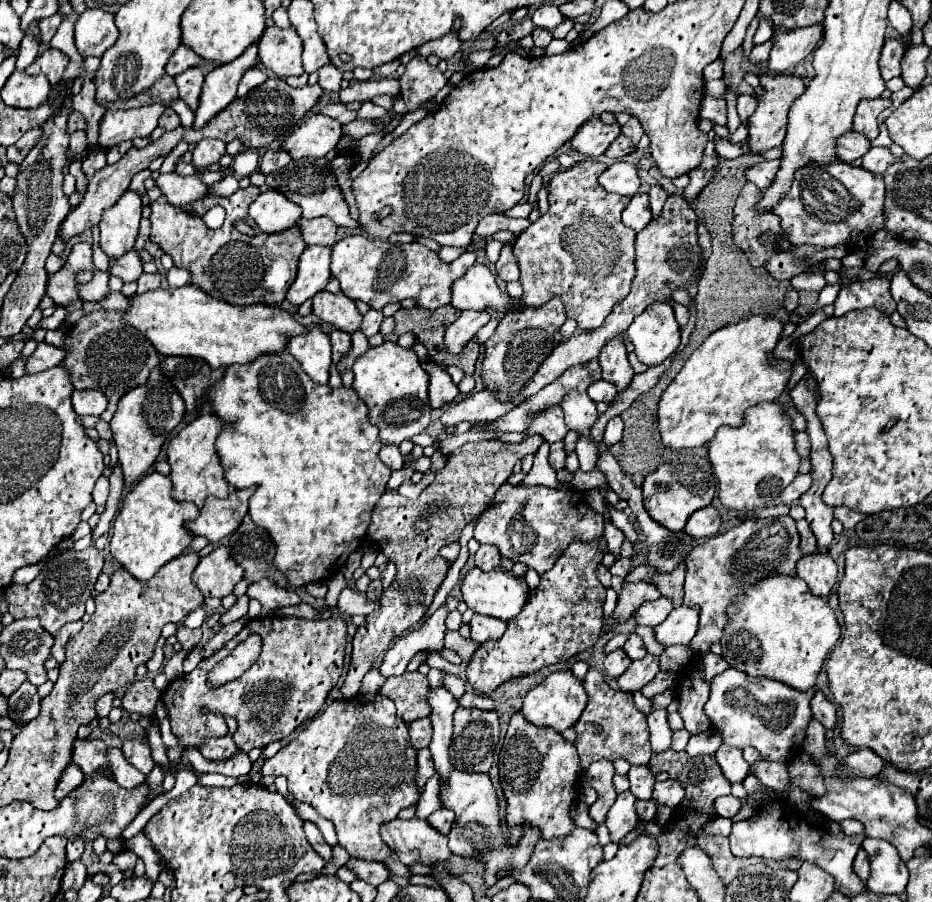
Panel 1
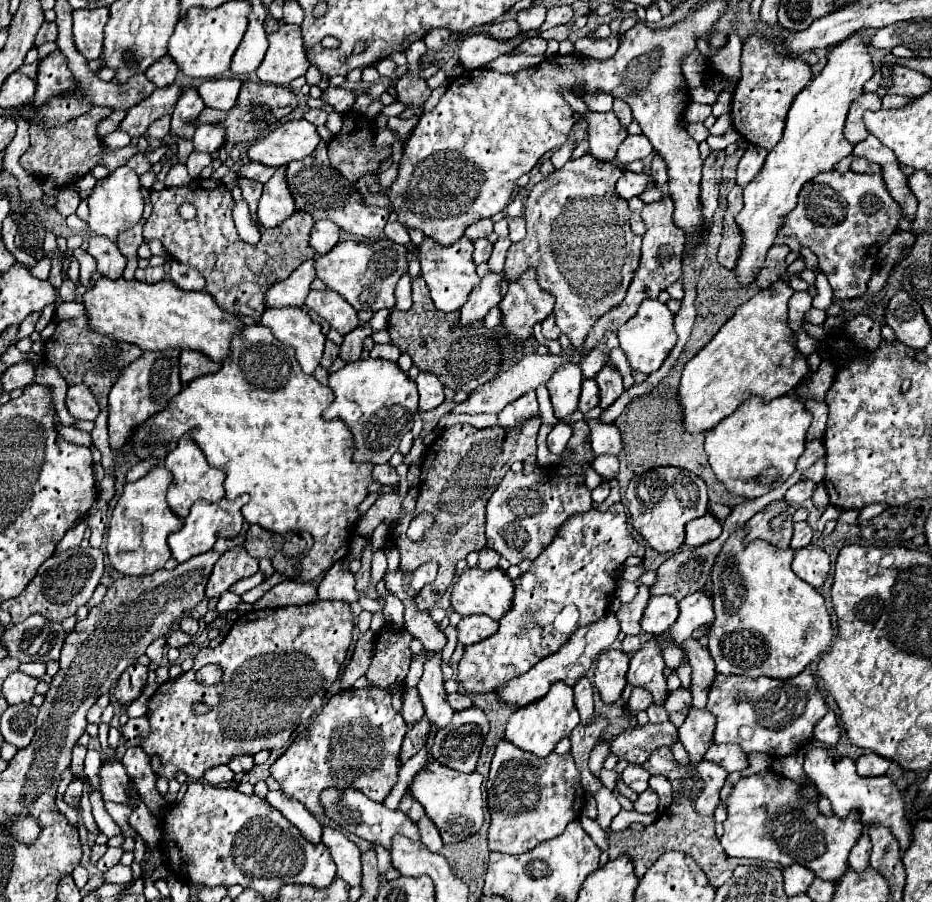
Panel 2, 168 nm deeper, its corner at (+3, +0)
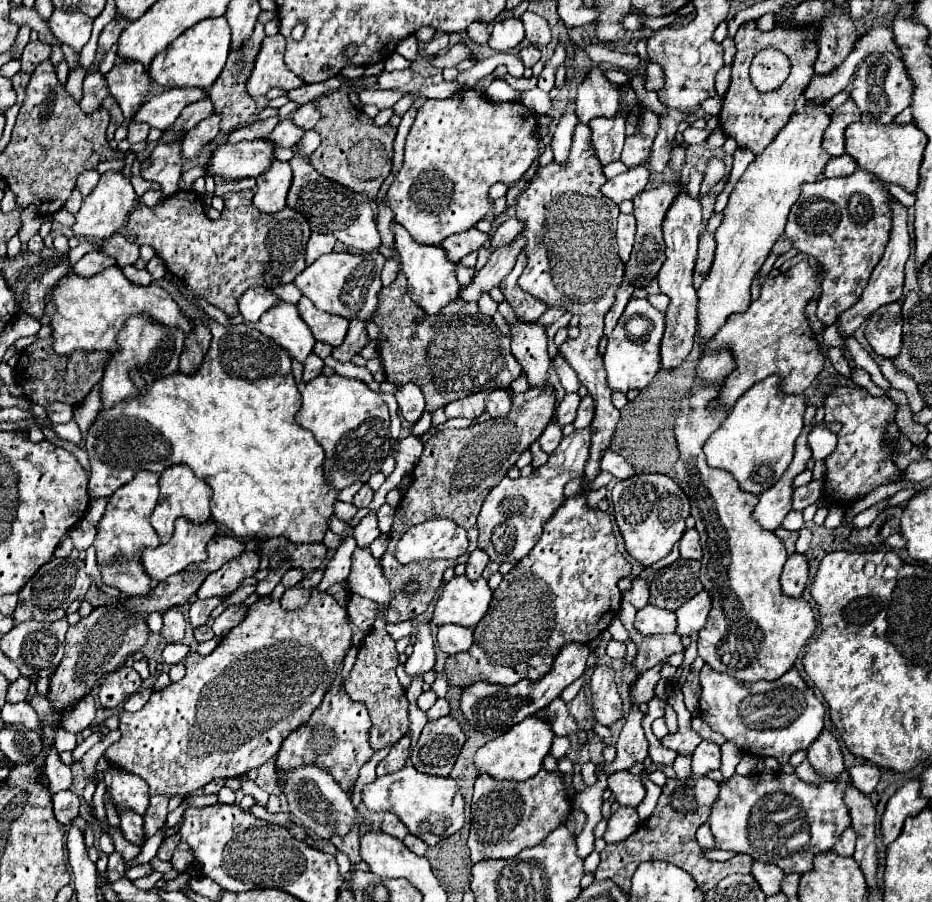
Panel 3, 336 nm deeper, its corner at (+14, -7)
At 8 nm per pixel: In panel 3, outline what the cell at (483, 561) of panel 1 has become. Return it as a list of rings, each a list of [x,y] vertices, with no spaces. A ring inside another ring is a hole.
[[[482,549],[472,551],[472,555],[470,555],[468,563],[466,563],[466,577],[472,579],[472,581],[478,579],[478,577],[482,575],[486,563],[488,563],[488,555],[486,555],[486,551],[482,551]]]

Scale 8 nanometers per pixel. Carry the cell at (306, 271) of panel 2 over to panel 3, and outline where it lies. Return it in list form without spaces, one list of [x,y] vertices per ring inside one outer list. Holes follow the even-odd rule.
[[[250,287],[238,299],[238,309],[244,321],[256,323],[264,311],[274,307],[280,299],[266,287]]]

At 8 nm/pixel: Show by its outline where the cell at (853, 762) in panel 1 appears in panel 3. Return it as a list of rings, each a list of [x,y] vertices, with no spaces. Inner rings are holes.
[[[858,765],[858,767],[852,767],[848,769],[854,785],[864,793],[864,795],[870,795],[874,791],[874,787],[878,785],[878,779],[880,779],[880,771],[878,767],[870,767],[870,765]]]

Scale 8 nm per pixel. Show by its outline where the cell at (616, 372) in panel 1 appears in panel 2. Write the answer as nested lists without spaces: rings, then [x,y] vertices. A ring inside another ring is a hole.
[[[611,364],[603,366],[595,380],[597,380],[599,392],[601,392],[601,404],[599,404],[601,408],[611,406],[623,394],[623,390],[625,390],[623,388],[623,376],[621,376],[621,372],[615,366],[611,366]]]

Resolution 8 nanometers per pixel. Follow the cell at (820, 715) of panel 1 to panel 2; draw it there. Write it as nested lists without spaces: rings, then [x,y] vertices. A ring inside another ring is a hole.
[[[827,708],[827,714],[821,718],[821,722],[817,722],[817,726],[813,730],[813,738],[823,742],[823,744],[831,744],[831,746],[837,744],[837,740],[839,740],[839,720],[837,720],[837,716],[831,708]]]

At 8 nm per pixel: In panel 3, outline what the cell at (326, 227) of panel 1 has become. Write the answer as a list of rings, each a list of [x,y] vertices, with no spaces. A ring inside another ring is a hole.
[[[312,233],[310,235],[310,241],[306,245],[306,263],[314,263],[320,255],[324,253],[330,253],[334,249],[334,243],[336,243],[336,237],[332,235],[322,235],[322,233]]]

